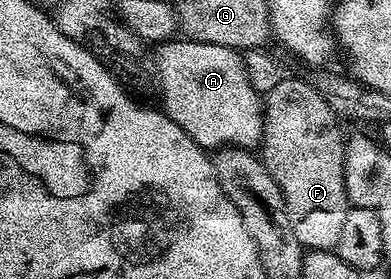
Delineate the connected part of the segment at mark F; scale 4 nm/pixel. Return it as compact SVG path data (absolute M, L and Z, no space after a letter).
M284 76L276 87L266 94L263 99L264 103L264 134L260 137L260 145L258 147L259 157L262 159L268 175L278 184L278 188L284 197L284 205L288 207L288 219L290 220L290 228L294 228L294 236L300 241L301 246L308 250L330 250L335 251L338 244L338 236L342 236L342 224L346 220L346 212L350 209L348 201L348 193L344 188L344 149L342 147L342 138L340 142L341 123L336 118L334 112L330 110L329 104L317 92L315 85L311 81L303 82L300 78L290 78Z

